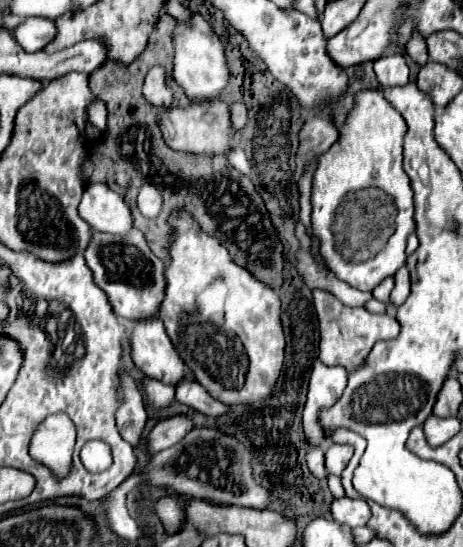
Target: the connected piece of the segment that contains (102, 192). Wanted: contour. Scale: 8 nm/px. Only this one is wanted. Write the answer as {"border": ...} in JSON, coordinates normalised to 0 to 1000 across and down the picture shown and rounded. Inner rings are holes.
{"border":[[[199,336],[181,347],[168,391],[212,424],[272,428],[285,417],[281,380],[263,366],[263,355],[246,351],[229,336]]]}

